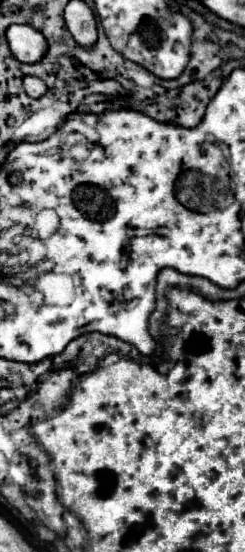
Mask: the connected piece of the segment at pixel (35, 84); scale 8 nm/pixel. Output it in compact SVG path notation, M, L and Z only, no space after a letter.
M26 76L26 78L24 78L24 90L26 90L26 94L28 94L30 98L40 98L48 88L46 88L46 84L44 84L40 78L36 78L36 76Z

